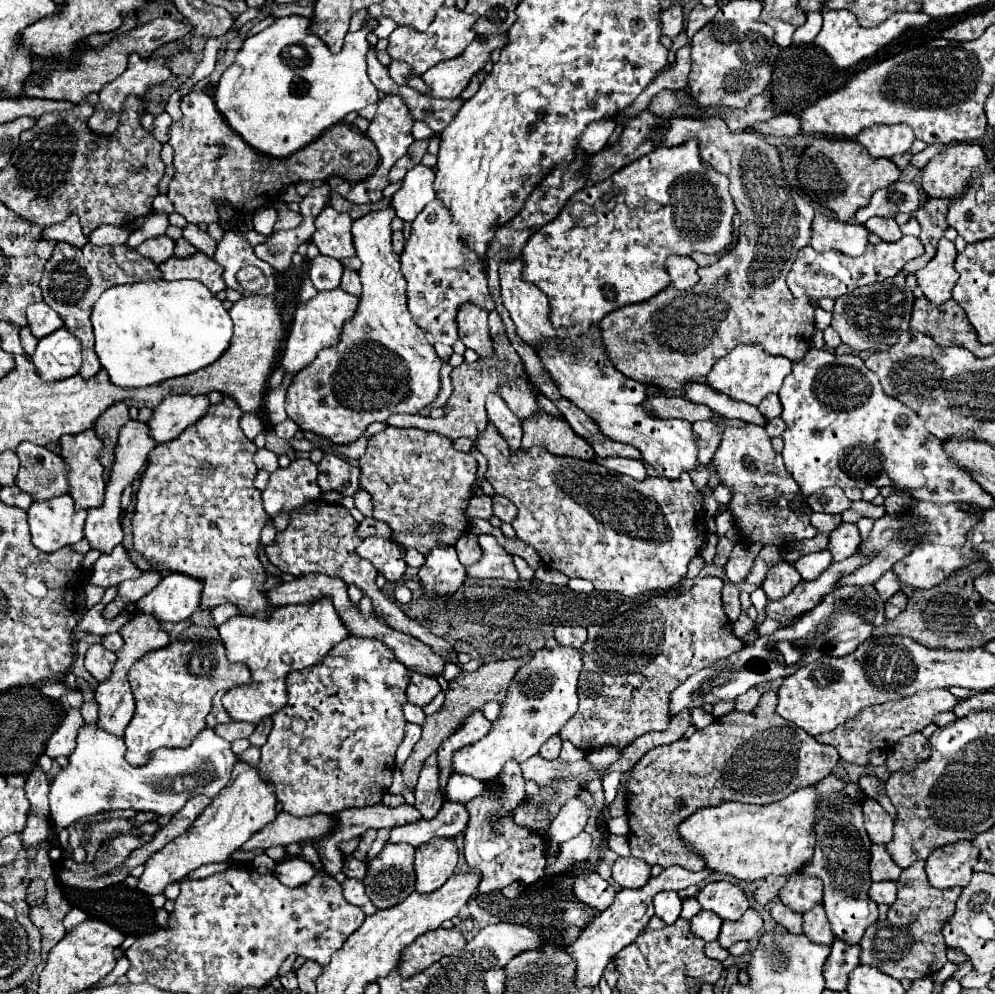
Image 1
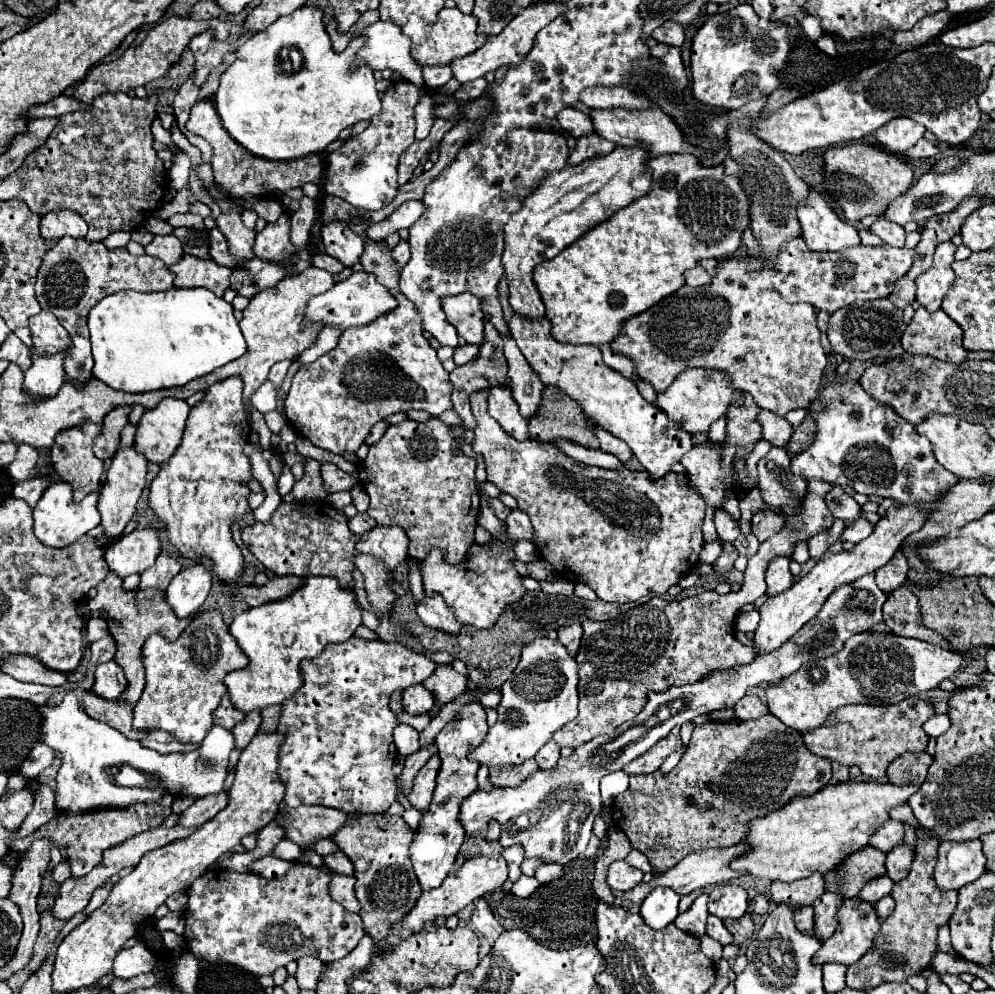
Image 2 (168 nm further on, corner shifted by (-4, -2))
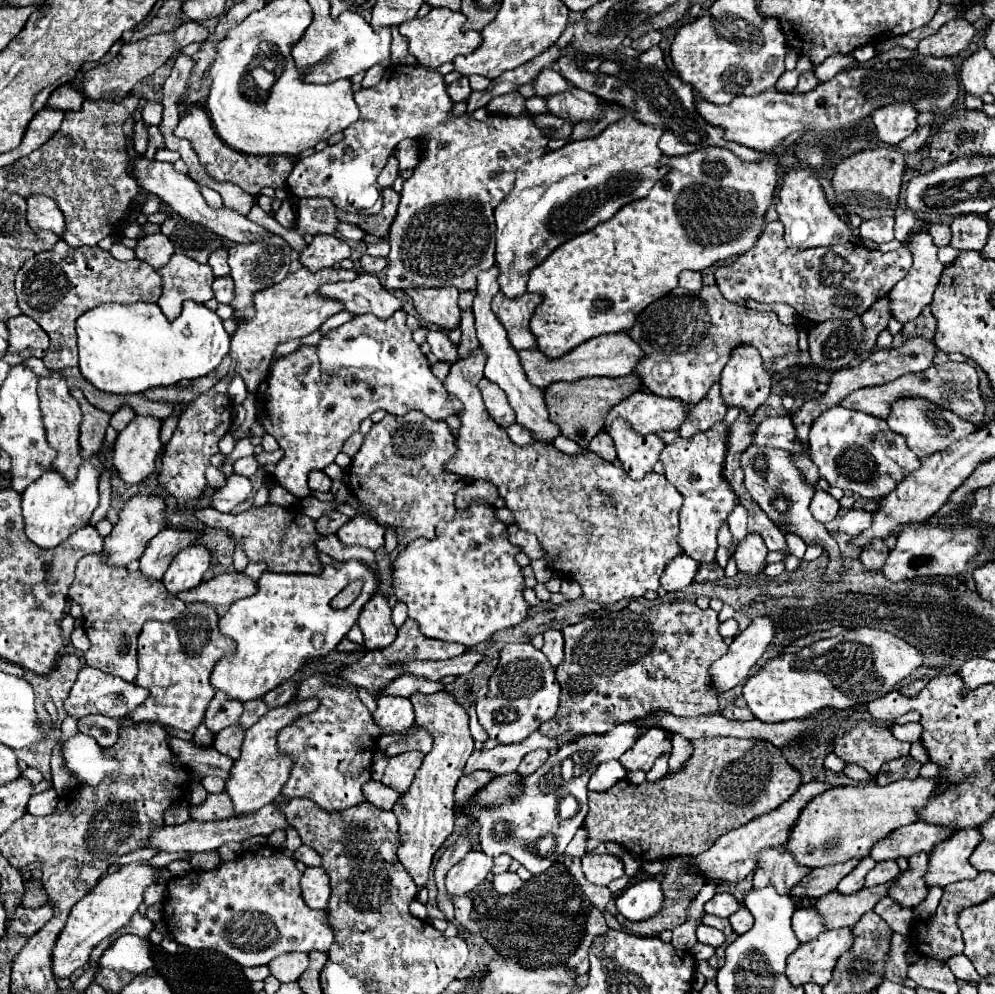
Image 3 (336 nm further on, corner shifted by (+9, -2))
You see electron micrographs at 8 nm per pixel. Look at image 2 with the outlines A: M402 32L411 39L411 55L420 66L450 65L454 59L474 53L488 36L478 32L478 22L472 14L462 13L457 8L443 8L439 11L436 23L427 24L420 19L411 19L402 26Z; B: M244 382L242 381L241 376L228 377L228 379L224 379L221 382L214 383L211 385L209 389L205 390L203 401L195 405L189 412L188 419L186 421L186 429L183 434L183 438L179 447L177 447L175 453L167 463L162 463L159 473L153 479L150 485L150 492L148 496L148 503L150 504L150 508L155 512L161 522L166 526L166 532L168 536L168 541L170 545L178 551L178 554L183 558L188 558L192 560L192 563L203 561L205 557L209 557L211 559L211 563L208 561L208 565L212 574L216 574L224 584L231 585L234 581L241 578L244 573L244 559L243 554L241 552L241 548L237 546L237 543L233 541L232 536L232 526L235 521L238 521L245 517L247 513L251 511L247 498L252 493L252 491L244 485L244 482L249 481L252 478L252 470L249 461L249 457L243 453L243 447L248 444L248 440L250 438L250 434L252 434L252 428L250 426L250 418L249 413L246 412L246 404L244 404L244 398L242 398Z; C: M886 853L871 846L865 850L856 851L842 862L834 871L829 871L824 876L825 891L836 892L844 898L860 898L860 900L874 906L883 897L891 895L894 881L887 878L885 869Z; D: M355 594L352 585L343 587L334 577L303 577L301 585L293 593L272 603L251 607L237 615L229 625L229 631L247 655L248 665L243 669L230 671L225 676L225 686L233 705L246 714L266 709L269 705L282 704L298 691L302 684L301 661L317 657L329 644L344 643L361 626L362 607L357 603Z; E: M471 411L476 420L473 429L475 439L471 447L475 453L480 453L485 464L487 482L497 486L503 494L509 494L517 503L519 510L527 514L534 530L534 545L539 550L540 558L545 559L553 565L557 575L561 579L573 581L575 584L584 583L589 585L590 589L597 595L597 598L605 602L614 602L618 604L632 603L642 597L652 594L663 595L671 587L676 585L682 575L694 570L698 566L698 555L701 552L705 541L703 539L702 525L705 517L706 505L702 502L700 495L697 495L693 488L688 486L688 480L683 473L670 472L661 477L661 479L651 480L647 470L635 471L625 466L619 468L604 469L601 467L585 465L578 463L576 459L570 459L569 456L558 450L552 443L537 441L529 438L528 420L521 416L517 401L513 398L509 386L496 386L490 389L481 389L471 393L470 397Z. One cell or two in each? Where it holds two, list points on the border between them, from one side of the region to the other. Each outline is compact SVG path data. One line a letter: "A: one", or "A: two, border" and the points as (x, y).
A: one
B: one
C: two, border (886, 874), (880, 874), (871, 878), (858, 891), (858, 897)
D: one
E: two, border (489, 389), (487, 391), (487, 409), (490, 416), (506, 432), (518, 440), (528, 438)

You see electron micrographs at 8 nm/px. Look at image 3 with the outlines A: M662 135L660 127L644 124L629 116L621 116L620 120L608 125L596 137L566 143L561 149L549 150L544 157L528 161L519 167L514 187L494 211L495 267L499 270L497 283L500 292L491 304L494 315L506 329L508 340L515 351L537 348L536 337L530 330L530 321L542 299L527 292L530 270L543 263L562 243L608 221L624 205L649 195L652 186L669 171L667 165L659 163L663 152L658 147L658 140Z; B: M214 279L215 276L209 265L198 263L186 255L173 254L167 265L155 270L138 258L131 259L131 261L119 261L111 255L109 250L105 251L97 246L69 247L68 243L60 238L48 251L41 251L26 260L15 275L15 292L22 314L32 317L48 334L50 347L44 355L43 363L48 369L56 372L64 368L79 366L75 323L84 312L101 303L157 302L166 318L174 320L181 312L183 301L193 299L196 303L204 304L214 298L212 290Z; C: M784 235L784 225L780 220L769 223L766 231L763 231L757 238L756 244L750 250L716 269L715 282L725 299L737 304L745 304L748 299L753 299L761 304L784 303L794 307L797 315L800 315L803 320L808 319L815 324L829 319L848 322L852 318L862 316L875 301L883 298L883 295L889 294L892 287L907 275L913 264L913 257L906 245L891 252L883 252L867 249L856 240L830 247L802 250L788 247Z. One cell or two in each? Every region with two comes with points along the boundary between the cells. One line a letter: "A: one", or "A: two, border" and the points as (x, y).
A: two, border (500, 291), (507, 298), (514, 298), (527, 292)
B: two, border (157, 270), (161, 279), (161, 292), (157, 301)
C: one

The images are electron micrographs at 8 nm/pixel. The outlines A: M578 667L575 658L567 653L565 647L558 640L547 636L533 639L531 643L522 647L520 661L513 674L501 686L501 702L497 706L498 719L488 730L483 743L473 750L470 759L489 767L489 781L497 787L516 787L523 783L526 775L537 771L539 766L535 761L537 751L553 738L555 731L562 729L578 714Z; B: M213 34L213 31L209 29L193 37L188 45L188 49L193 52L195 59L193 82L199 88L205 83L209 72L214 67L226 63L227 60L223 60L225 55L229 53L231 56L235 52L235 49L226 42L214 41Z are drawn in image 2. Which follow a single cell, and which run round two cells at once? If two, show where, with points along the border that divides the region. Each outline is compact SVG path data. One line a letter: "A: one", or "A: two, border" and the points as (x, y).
A: two, border (533, 758), (526, 758), (519, 764), (488, 766)
B: one

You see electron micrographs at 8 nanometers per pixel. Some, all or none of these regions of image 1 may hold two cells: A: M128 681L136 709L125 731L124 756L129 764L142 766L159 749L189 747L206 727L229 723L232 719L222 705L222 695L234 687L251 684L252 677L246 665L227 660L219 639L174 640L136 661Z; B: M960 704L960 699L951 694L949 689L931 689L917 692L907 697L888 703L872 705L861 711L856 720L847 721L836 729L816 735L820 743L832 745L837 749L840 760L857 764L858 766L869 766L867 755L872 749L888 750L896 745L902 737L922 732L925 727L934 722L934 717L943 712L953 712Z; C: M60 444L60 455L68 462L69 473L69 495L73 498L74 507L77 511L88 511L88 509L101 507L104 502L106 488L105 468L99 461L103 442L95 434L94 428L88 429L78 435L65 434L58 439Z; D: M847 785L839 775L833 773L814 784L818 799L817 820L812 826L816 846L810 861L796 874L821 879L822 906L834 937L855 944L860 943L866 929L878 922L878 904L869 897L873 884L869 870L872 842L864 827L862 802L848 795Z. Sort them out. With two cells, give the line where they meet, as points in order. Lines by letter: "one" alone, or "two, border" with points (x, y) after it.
A: two, border (223, 692), (219, 691), (212, 698), (210, 711), (205, 718), (206, 726)
B: one
C: one
D: one

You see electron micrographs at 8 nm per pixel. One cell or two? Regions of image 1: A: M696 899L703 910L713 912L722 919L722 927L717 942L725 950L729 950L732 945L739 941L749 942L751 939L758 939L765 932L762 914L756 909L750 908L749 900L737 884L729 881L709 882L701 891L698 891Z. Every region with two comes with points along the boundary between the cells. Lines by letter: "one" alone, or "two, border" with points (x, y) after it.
A: two, border (749, 907), (735, 920), (722, 920)

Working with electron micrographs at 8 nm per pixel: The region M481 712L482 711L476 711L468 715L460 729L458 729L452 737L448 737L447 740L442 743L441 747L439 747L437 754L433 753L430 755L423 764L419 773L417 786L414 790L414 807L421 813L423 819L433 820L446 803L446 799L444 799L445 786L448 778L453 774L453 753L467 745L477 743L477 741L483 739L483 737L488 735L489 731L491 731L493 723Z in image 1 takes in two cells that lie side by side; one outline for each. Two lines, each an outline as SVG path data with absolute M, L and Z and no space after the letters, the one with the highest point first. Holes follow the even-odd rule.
M476 711L468 715L460 729L452 737L448 737L437 751L442 794L445 794L448 778L453 774L453 753L467 745L477 743L491 731L493 723L481 712Z
M437 754L430 755L423 764L414 796L414 807L421 813L422 818L427 820L437 817L446 803L440 786L440 766Z

